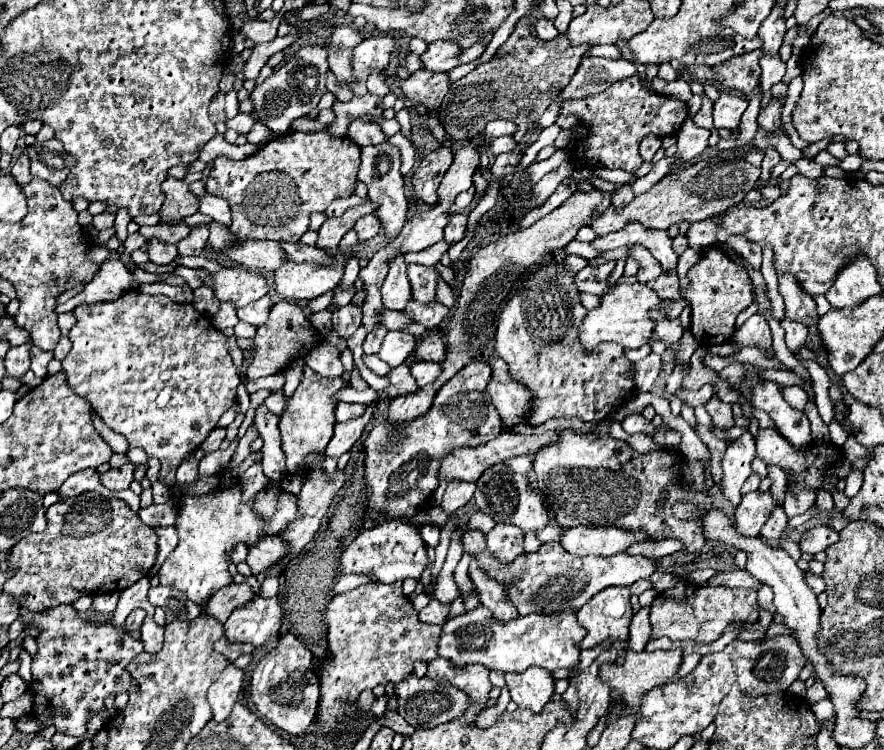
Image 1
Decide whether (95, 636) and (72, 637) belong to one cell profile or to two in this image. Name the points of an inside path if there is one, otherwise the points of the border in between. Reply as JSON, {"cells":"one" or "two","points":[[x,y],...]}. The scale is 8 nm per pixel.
{"cells":"one","points":[[89,648],[78,644]]}

